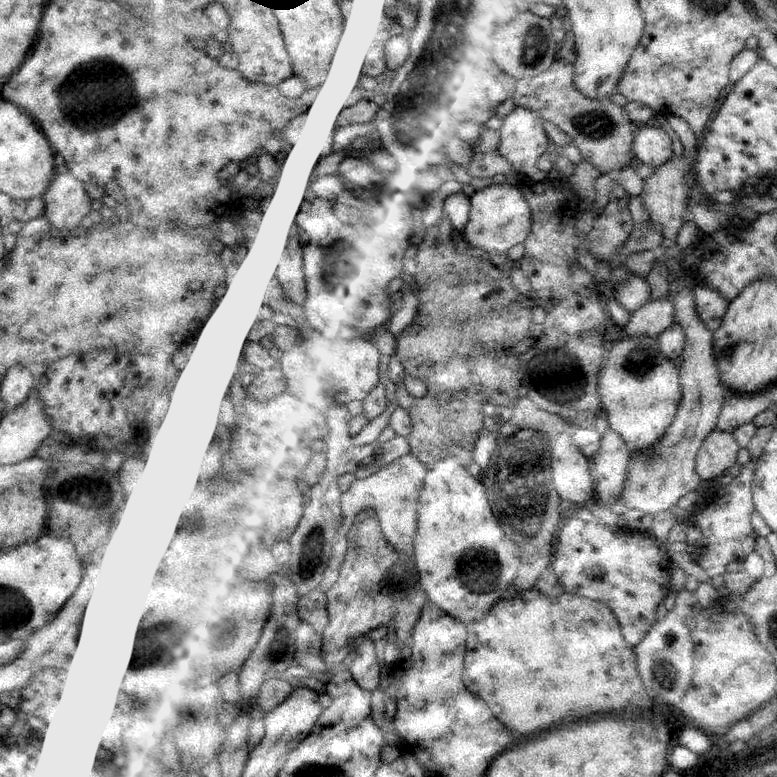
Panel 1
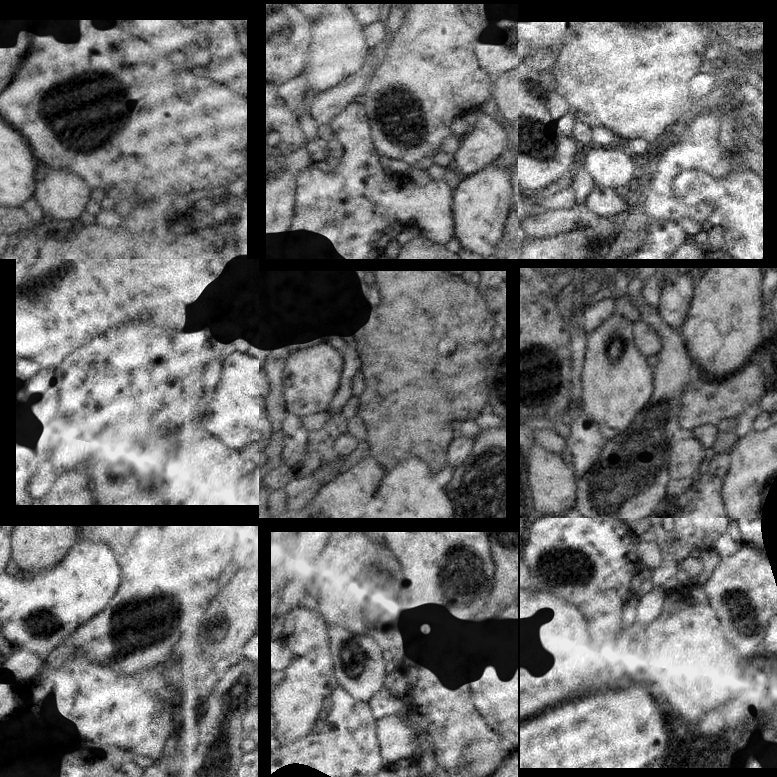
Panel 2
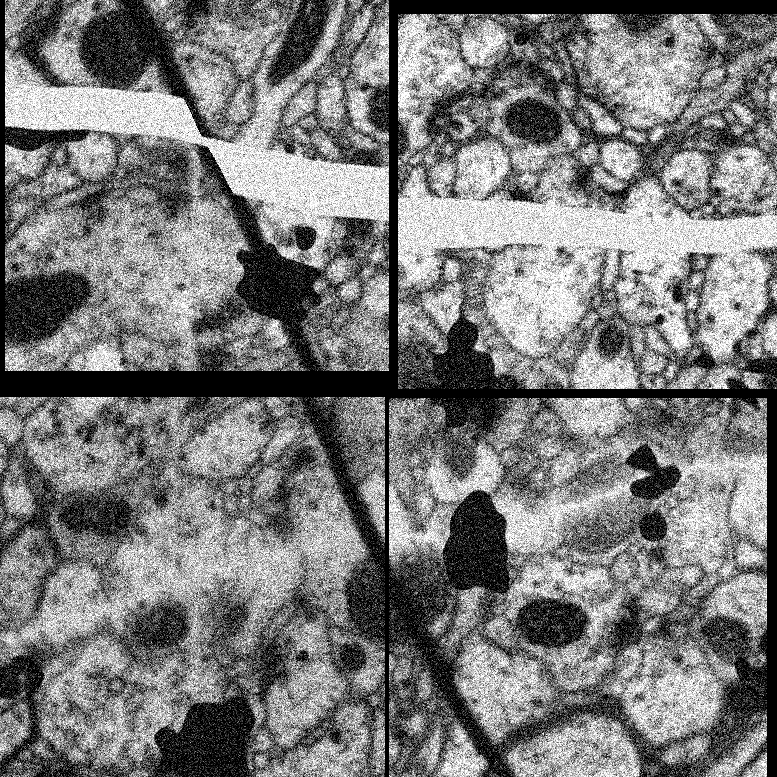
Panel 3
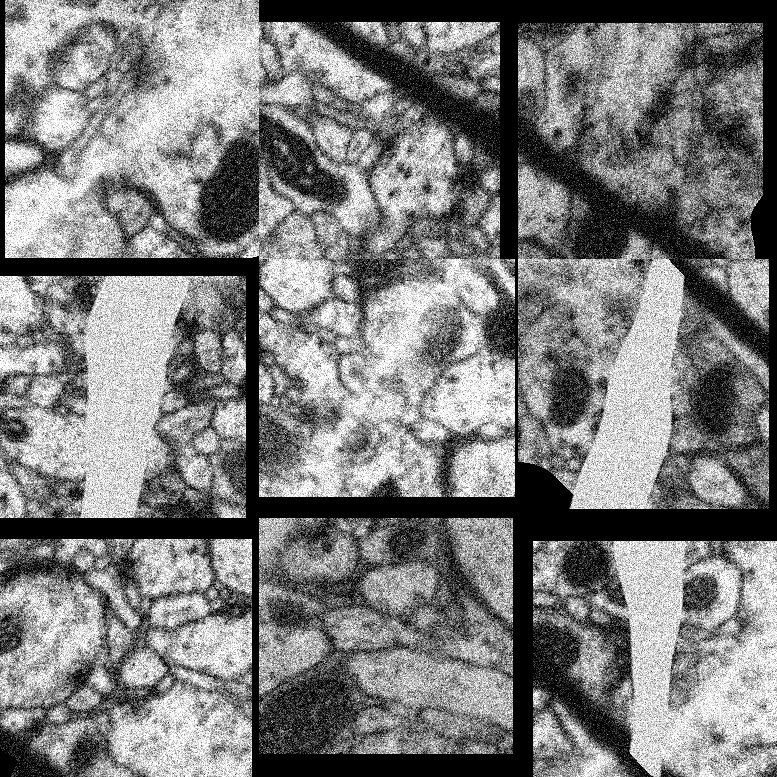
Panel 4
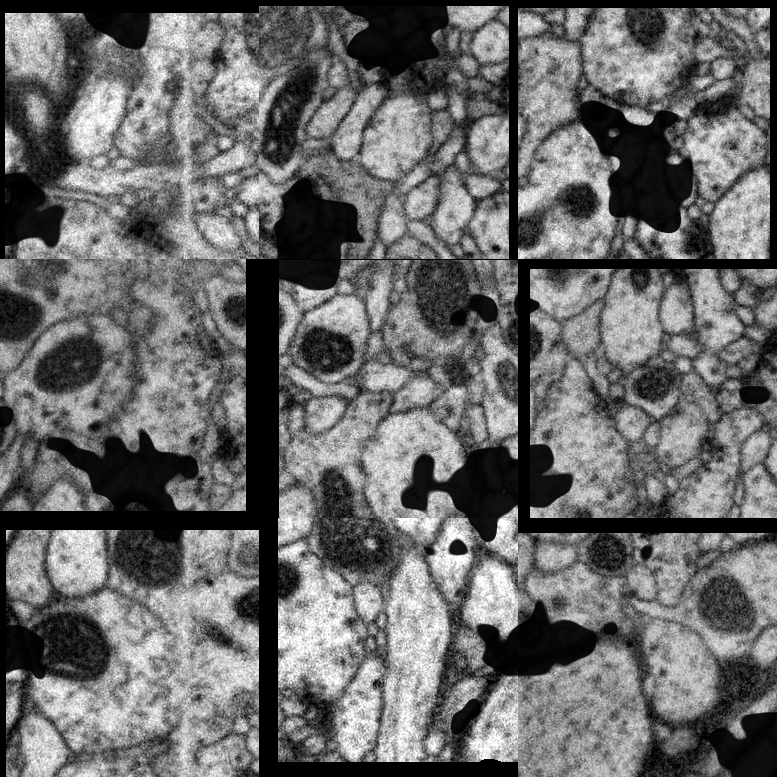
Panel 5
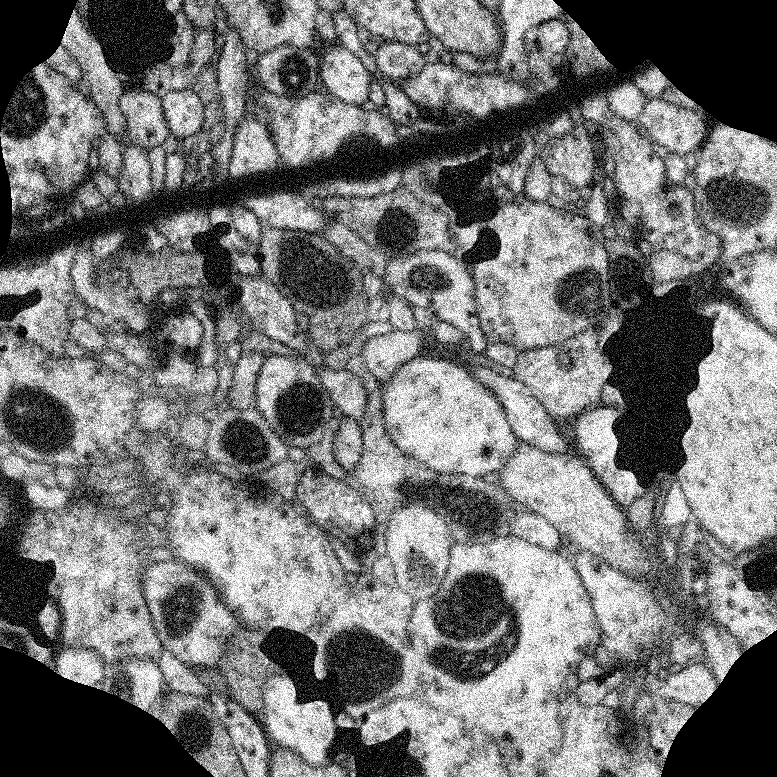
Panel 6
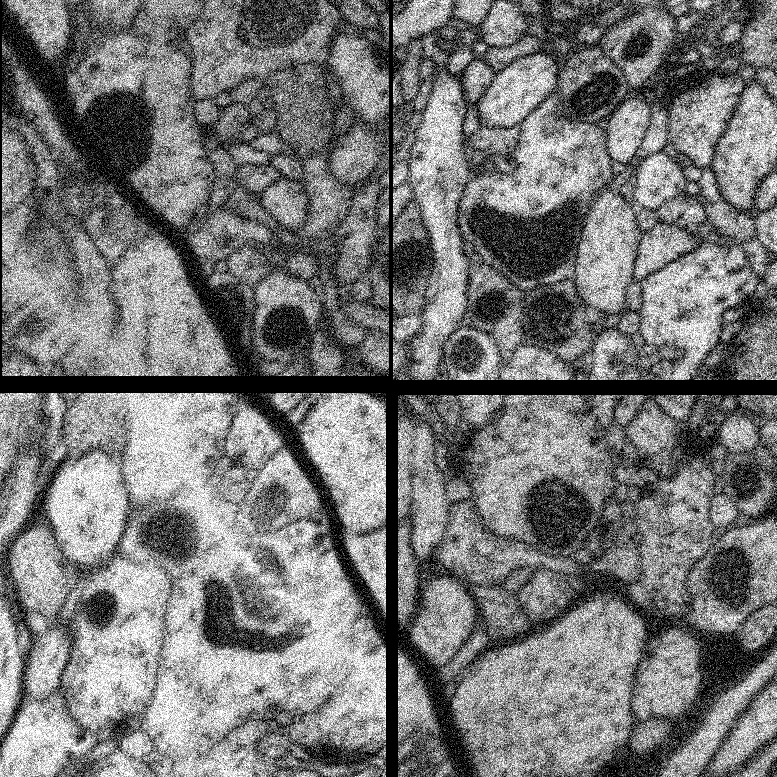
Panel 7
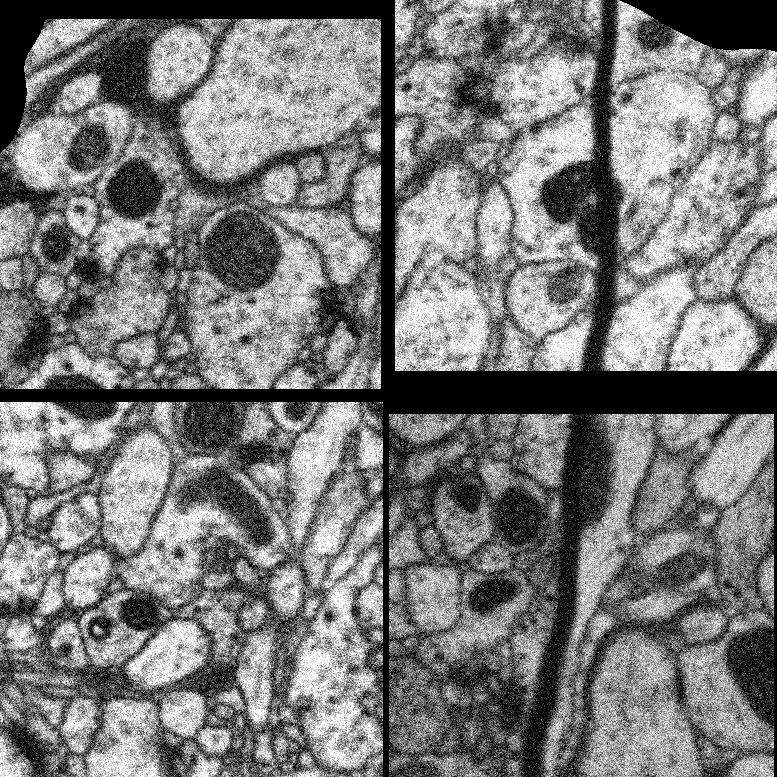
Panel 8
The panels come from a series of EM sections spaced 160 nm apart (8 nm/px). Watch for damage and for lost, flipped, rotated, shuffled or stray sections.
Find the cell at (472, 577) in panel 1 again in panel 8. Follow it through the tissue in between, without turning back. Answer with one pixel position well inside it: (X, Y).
(434, 342)

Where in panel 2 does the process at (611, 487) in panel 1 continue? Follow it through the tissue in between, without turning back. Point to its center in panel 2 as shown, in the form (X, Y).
(587, 442)

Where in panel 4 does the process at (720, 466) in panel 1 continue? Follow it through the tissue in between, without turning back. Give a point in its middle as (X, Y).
(240, 418)

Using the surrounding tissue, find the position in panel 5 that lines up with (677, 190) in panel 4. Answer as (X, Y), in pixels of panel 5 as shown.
(182, 750)

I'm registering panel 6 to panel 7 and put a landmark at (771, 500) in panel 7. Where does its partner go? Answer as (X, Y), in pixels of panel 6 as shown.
(693, 112)

